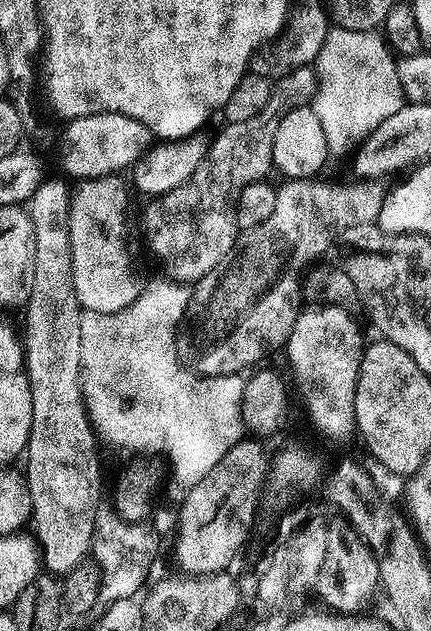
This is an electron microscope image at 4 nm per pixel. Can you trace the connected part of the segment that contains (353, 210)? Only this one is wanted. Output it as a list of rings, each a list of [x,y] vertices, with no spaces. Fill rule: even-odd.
[[[352,178],[354,180],[348,180],[345,184],[324,179],[285,179],[276,190],[274,214],[270,214],[262,226],[254,226],[243,233],[238,251],[223,265],[219,275],[205,278],[195,285],[190,296],[186,323],[178,336],[179,355],[195,375],[205,378],[235,376],[243,373],[243,368],[256,366],[251,364],[258,363],[267,352],[275,348],[283,349],[302,311],[302,277],[312,264],[311,260],[318,259],[331,246],[332,240],[334,244],[347,228],[359,224],[376,224],[386,195],[383,179]]]

